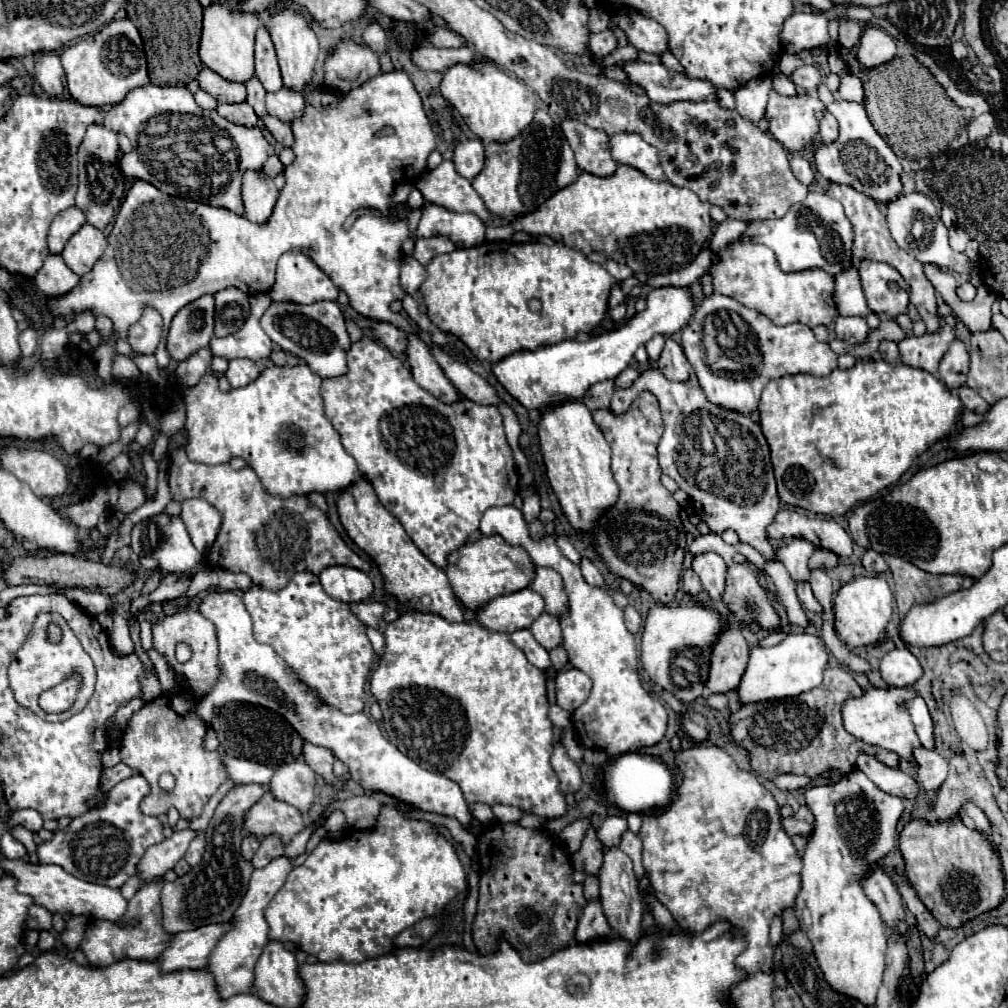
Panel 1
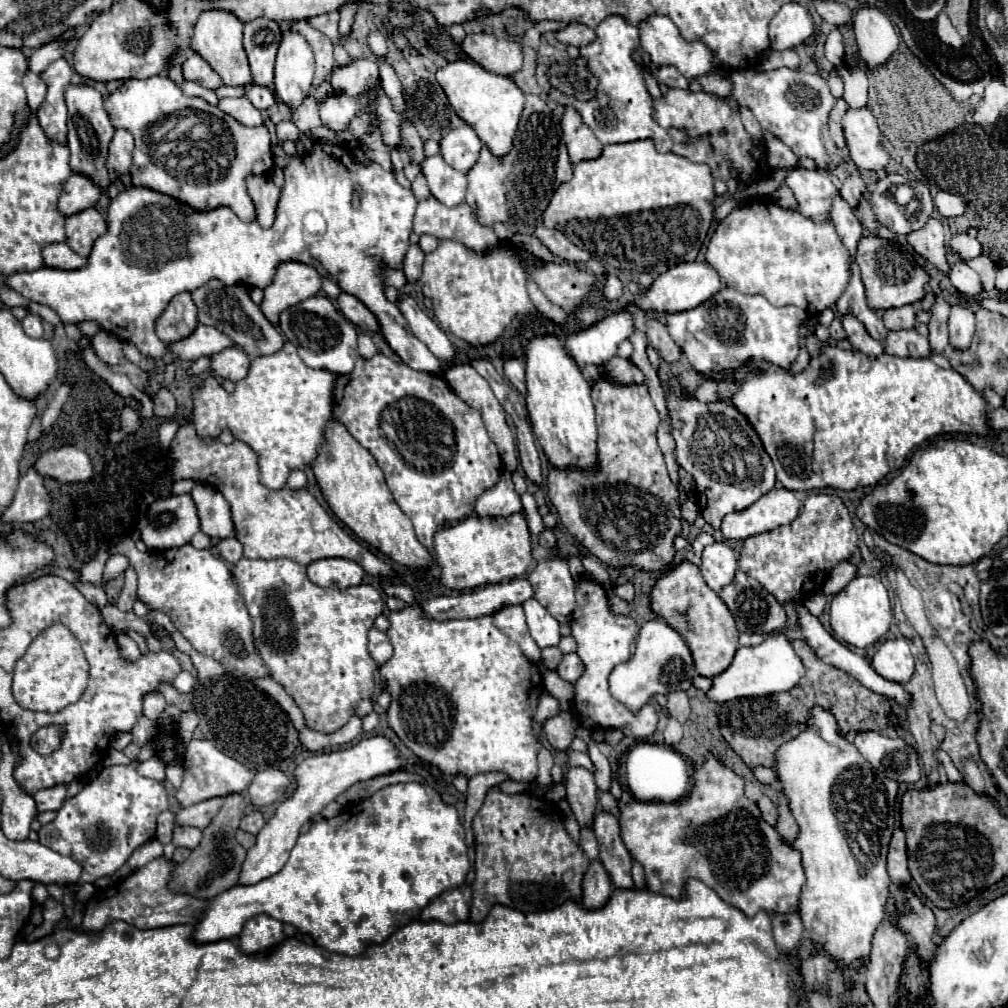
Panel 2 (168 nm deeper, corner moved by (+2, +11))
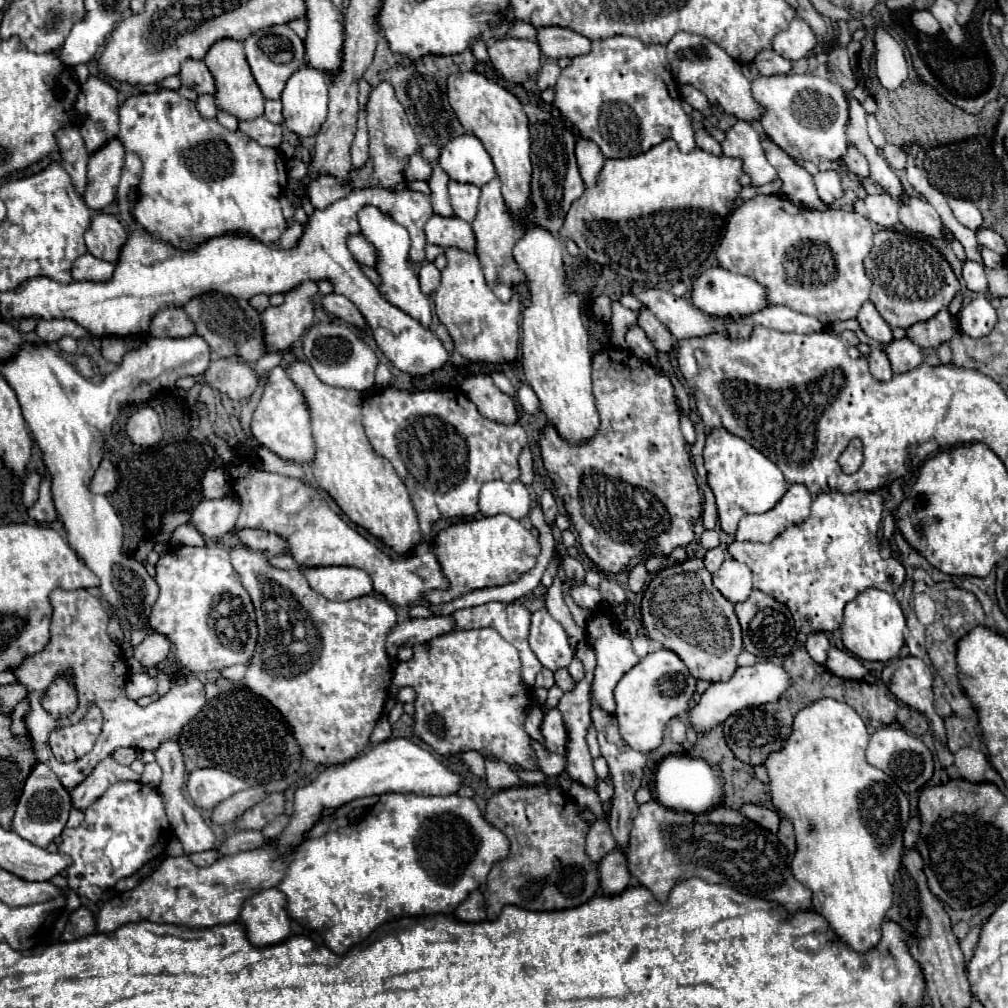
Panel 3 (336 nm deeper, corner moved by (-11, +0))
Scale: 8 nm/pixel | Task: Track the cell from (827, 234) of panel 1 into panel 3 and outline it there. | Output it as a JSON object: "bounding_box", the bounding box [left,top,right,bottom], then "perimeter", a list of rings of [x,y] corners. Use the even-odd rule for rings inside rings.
{"bounding_box":[814,171,842,205],"perimeter":[[[824,171],[824,173],[814,175],[814,185],[816,185],[818,197],[826,205],[830,205],[842,197],[842,187],[840,187],[840,179],[838,179],[836,171]]]}

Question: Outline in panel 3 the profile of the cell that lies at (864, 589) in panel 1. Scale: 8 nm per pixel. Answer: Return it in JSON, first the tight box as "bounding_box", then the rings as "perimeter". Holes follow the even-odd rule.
{"bounding_box":[840,589,906,663],"perimeter":[[[866,589],[852,603],[848,603],[844,609],[844,621],[840,625],[842,643],[852,655],[860,657],[862,661],[882,661],[882,663],[898,657],[904,645],[904,631],[906,619],[898,599],[882,589]]]}

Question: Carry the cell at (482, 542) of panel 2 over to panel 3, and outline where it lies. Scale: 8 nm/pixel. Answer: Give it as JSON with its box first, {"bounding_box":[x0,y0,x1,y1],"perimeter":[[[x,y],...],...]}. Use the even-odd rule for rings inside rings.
{"bounding_box":[426,515,540,605],"perimeter":[[[494,515],[450,525],[434,537],[434,553],[450,581],[450,587],[446,591],[428,591],[426,599],[430,605],[448,603],[476,589],[500,587],[518,581],[536,565],[540,543],[520,521],[506,515]]]}

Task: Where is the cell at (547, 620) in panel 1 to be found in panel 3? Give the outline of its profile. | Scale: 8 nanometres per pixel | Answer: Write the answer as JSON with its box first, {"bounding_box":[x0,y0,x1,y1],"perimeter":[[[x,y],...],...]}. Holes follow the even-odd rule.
{"bounding_box":[528,607,574,671],"perimeter":[[[540,607],[532,613],[528,641],[540,663],[550,671],[568,667],[574,659],[564,627],[548,613],[546,607]]]}

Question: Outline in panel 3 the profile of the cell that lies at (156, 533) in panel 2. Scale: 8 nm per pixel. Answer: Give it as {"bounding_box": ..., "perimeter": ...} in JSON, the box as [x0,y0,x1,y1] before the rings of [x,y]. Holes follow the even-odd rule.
{"bounding_box":[190,495,240,539],"perimeter":[[[226,495],[222,499],[200,501],[190,509],[190,527],[202,533],[206,539],[218,539],[226,535],[238,519],[240,503],[234,495]]]}

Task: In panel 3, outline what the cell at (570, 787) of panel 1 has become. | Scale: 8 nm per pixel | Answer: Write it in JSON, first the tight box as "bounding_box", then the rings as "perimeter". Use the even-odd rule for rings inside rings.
{"bounding_box":[542,709,566,753],"perimeter":[[[552,709],[544,715],[542,735],[546,741],[546,749],[550,749],[552,753],[566,753],[566,723],[562,721],[562,713],[558,709]]]}

